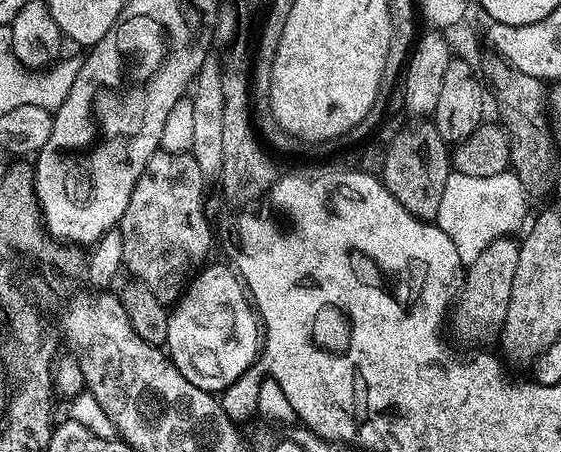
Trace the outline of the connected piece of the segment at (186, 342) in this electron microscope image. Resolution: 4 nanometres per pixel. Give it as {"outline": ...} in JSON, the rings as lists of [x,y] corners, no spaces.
{"outline":[[[213,263],[188,282],[187,290],[174,304],[165,351],[187,381],[199,389],[222,393],[256,362],[261,351],[261,323],[240,276],[232,268],[231,272]]]}

